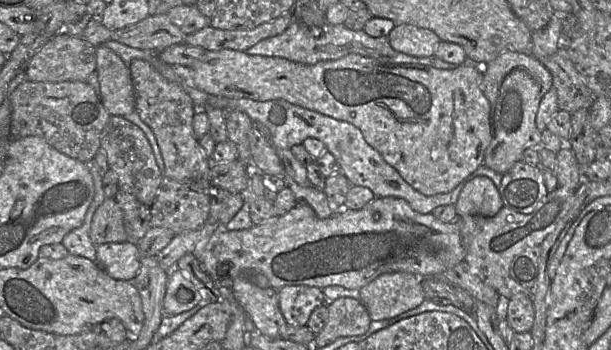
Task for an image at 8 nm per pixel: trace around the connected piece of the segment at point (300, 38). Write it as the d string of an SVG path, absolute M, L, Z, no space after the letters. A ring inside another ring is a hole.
M294 19L282 34L260 41L253 47L247 49L246 53L250 56L284 58L292 62L305 65L315 65L321 61L333 61L341 59L349 54L358 54L363 57L375 59L376 61L415 63L443 70L454 69L458 66L442 61L434 55L431 57L412 57L397 52L390 46L387 37L374 38L366 34L364 30L349 30L344 26L344 24L329 25L326 23L321 30L322 34L319 37L314 37L311 34L310 27Z

